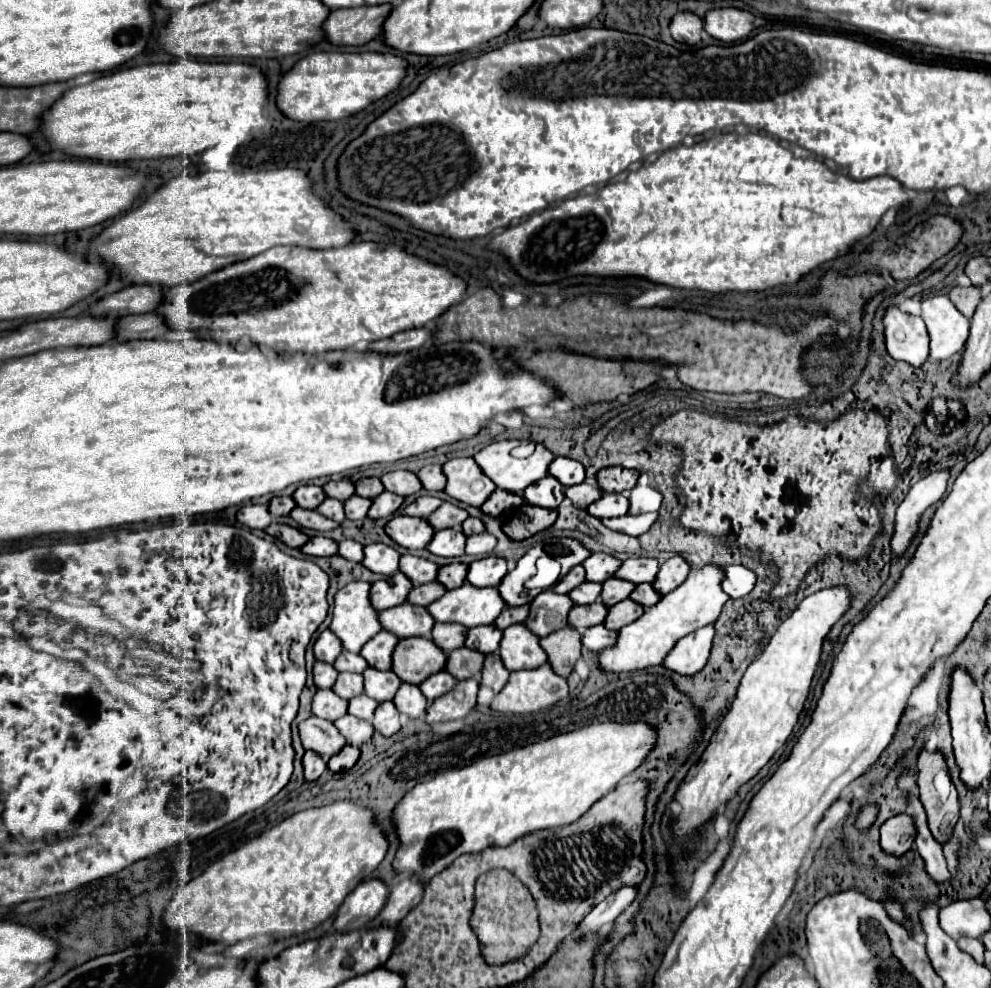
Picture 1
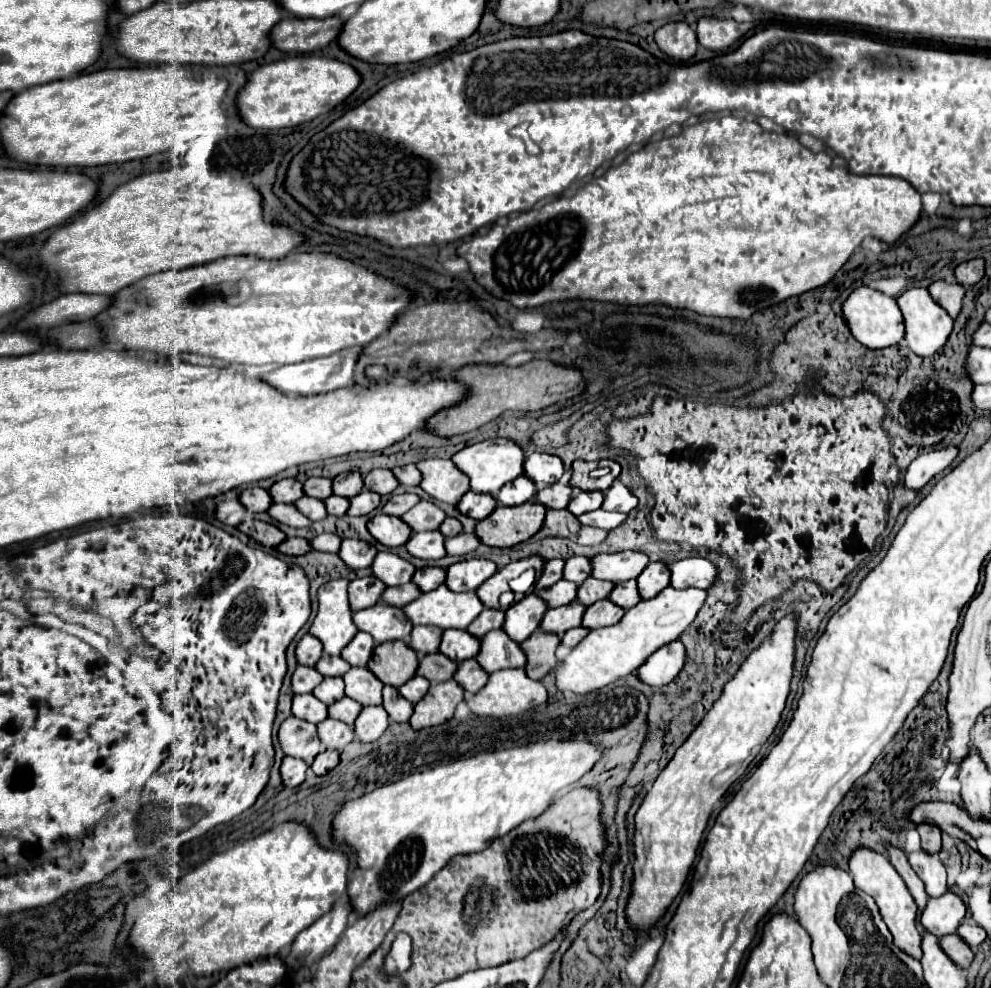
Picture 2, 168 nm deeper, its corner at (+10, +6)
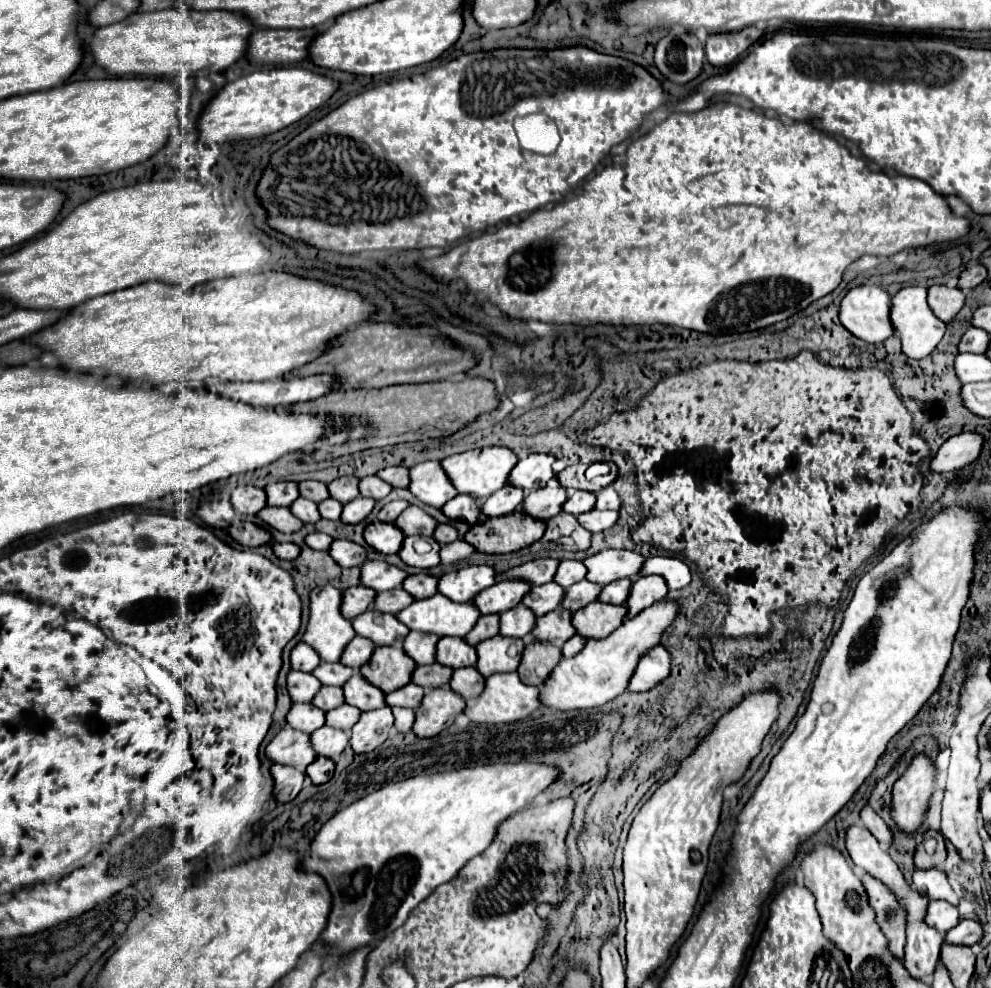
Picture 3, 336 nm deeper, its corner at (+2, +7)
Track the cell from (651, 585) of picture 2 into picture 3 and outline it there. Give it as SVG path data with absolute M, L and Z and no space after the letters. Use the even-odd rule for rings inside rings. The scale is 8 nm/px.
M642 576L632 586L632 596L628 596L628 616L642 612L644 608L660 602L668 594L668 584L660 576Z

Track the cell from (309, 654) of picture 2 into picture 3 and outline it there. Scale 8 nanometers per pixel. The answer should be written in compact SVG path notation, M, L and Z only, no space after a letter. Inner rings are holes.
M300 642L290 654L290 662L292 662L292 670L312 672L320 664L320 656L316 654L316 650L312 650L312 646L308 646L306 642Z

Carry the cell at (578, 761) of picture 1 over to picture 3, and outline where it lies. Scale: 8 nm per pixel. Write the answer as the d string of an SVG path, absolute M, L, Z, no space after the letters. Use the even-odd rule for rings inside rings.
M493 762L472 764L438 774L422 774L396 784L388 784L336 812L316 834L310 854L302 860L304 870L316 870L328 882L334 904L322 942L336 944L336 954L356 946L376 946L390 932L400 928L408 914L432 894L432 890L452 880L458 870L484 852L498 834L504 820L520 812L562 776L562 770L540 762Z

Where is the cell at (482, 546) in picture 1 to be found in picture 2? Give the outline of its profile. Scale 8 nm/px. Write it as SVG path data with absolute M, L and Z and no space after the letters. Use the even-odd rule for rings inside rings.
M460 533L456 537L448 537L444 541L444 547L446 547L446 553L448 555L468 555L472 553L476 547L480 545L480 541L474 537L474 533L466 535L466 533Z

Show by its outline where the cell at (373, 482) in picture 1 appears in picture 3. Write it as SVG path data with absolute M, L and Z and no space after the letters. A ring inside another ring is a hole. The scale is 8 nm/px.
M342 476L342 478L336 478L334 482L328 484L330 498L334 498L334 500L338 500L338 502L342 502L342 504L354 500L354 498L360 494L358 482L360 482L360 478L356 478L356 476Z

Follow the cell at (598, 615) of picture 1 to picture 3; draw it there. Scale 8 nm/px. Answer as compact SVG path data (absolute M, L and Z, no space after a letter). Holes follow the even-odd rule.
M564 606L552 610L536 620L536 628L532 632L542 642L552 642L556 646L562 646L568 638L576 634L576 628L572 626L572 612Z

